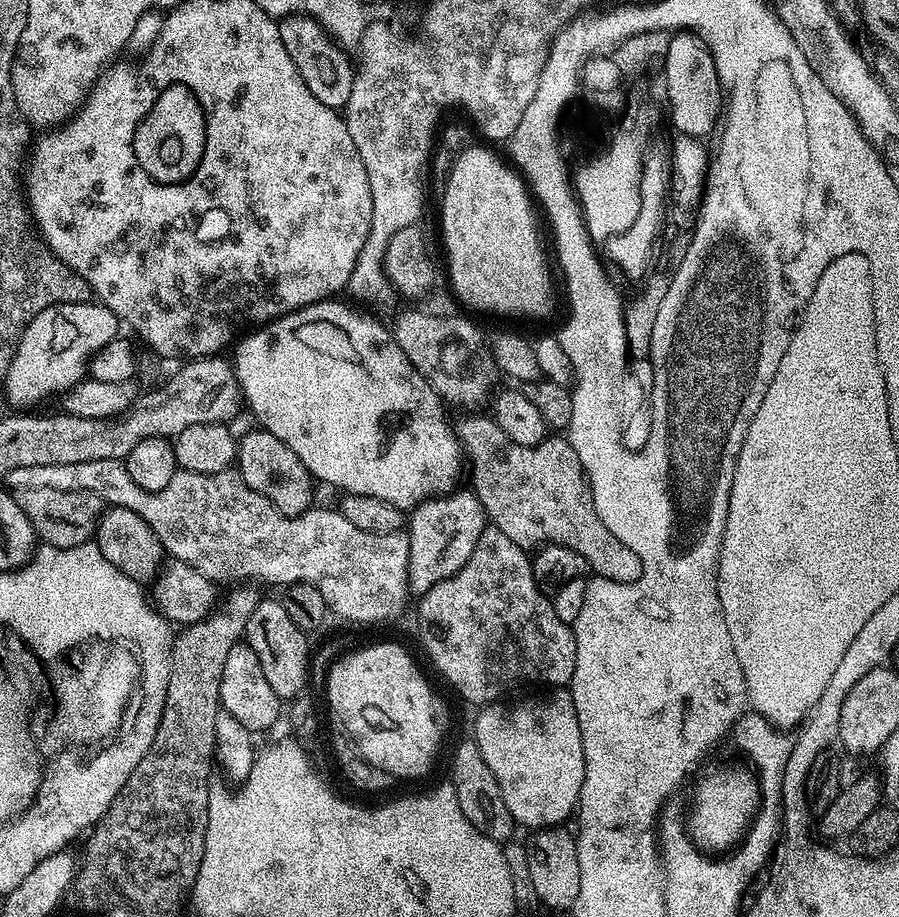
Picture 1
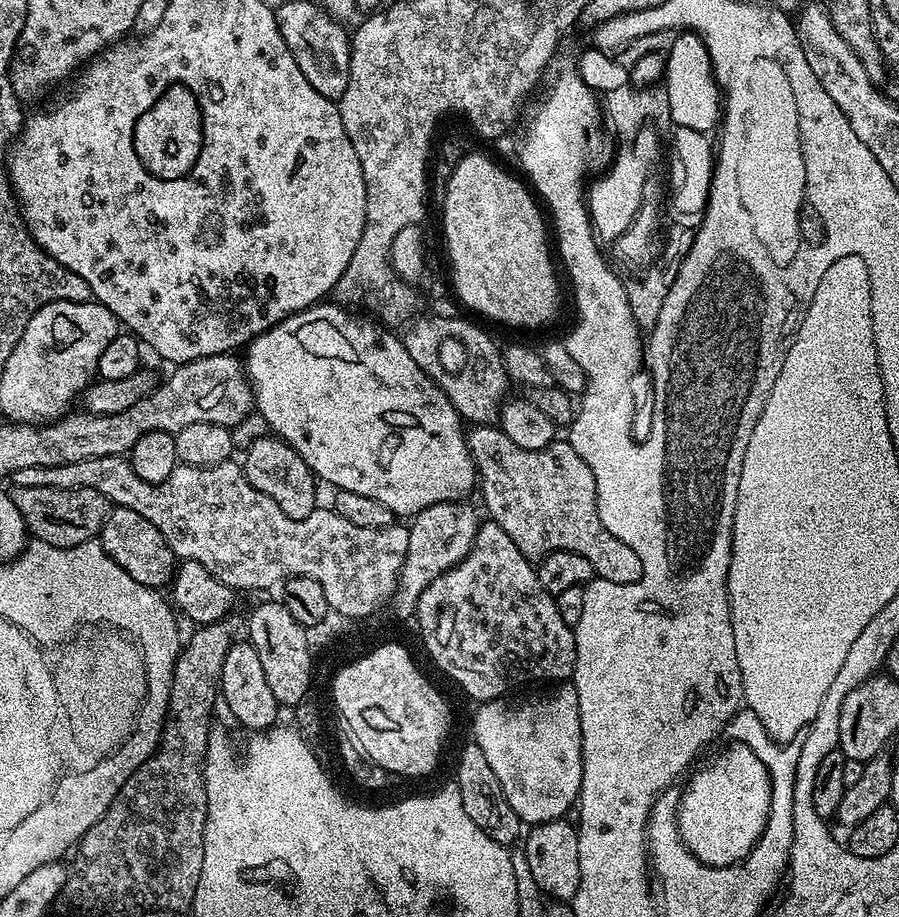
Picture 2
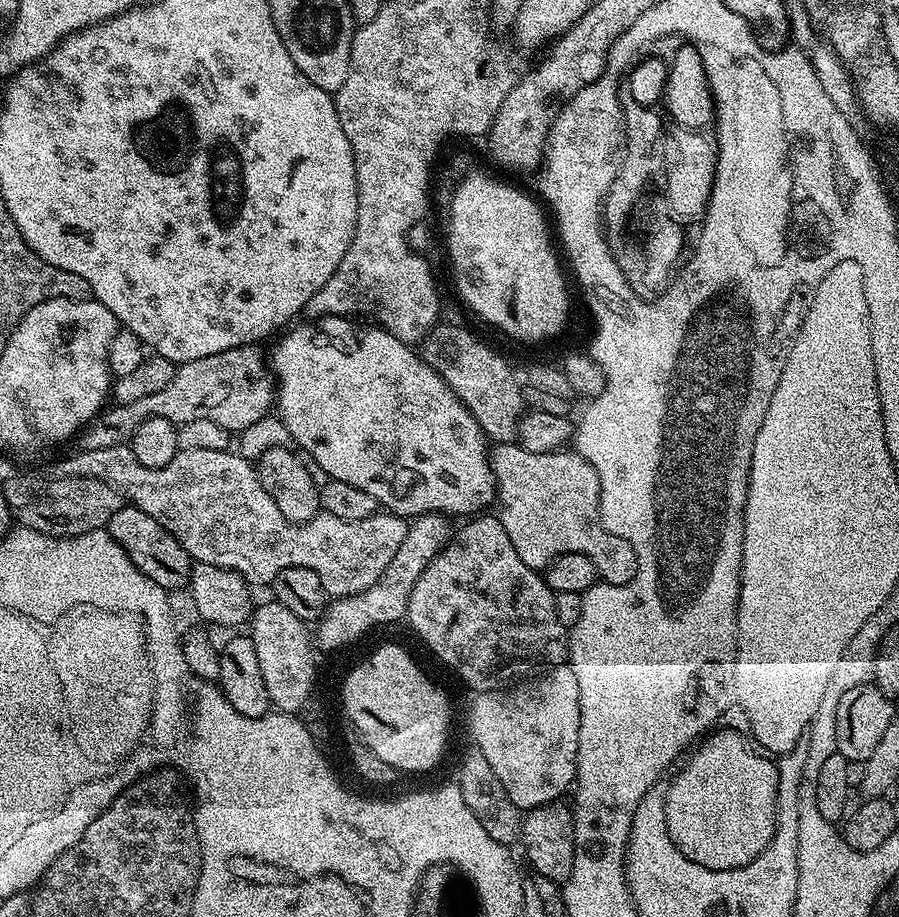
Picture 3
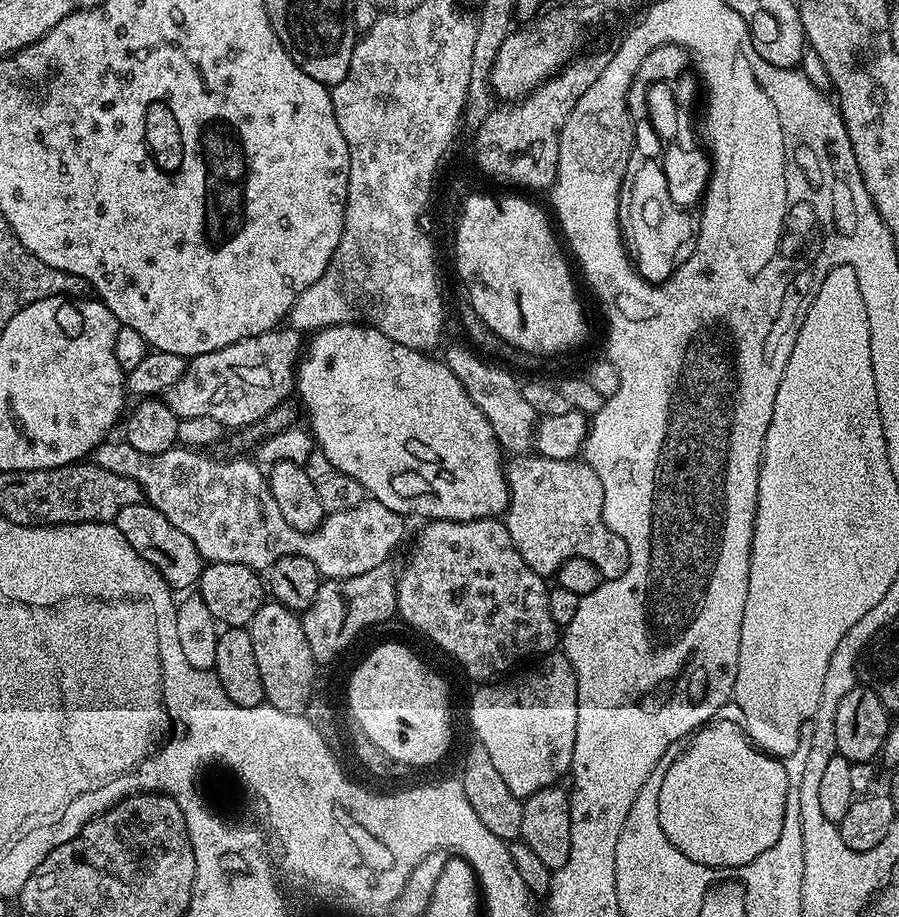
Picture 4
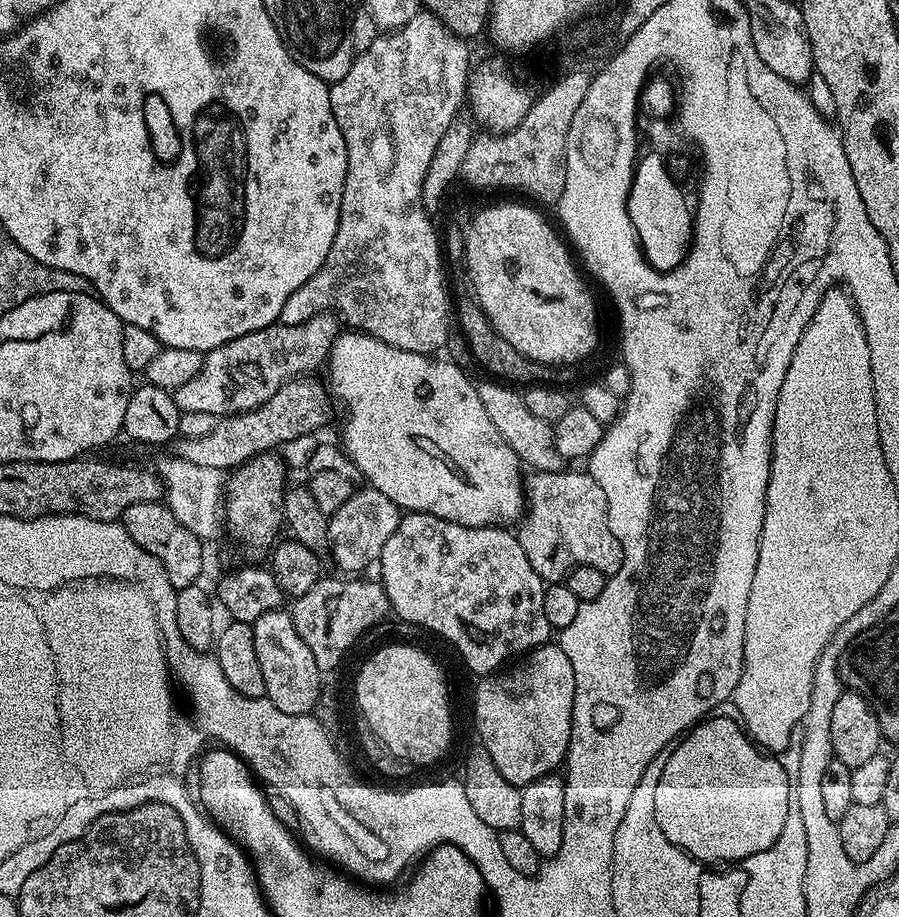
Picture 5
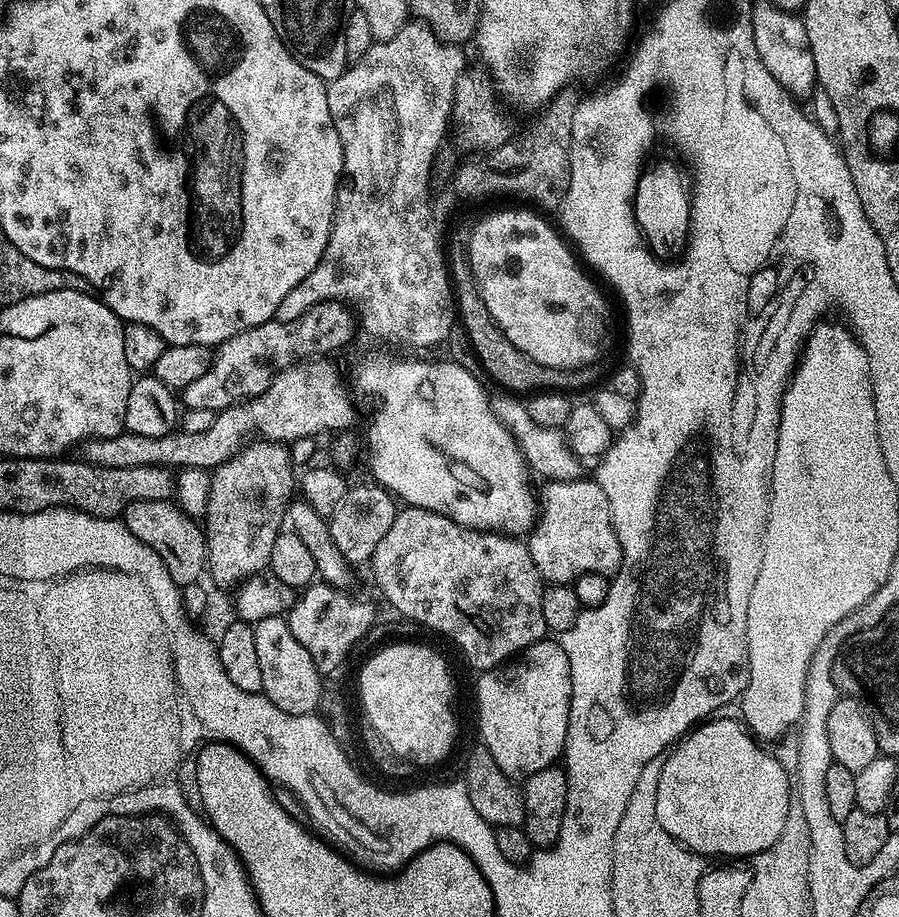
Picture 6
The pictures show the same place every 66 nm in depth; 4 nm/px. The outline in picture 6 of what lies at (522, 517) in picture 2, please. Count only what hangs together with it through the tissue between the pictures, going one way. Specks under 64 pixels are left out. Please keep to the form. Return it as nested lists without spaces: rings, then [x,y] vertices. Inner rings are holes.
[[[592,478],[553,480],[543,486],[542,507],[526,540],[541,581],[571,585],[582,574],[615,576],[622,562],[622,546],[612,525],[610,502],[602,486]]]

